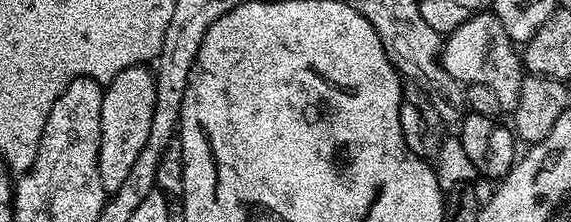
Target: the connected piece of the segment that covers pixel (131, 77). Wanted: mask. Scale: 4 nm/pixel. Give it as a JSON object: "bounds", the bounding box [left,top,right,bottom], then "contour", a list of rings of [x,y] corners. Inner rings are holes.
{"bounds":[98,65,156,172],"contour":[[[142,65],[122,70],[113,82],[107,84],[103,92],[98,167],[126,167],[130,172],[149,139],[156,101],[156,85],[153,74],[146,70],[148,69]]]}

